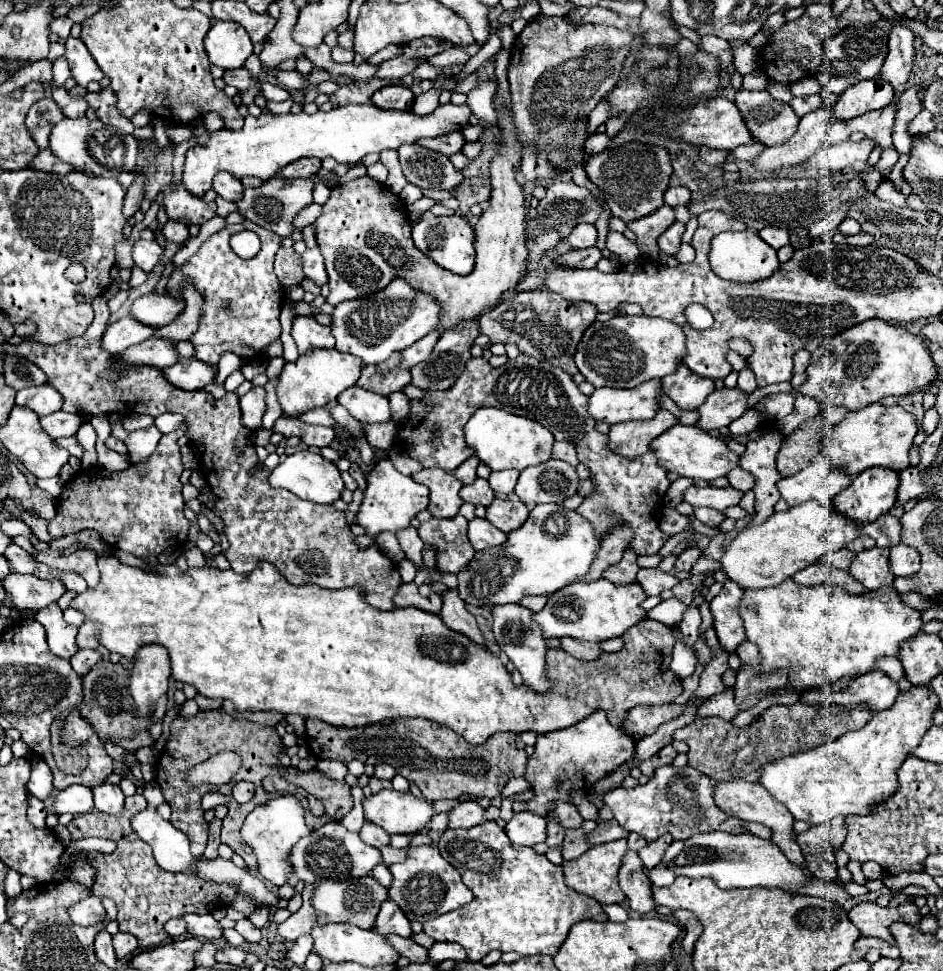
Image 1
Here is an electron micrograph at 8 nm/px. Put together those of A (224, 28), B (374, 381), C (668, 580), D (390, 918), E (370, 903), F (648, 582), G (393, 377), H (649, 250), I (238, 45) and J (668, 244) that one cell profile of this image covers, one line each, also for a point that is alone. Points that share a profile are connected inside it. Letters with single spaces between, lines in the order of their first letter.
A I
B G
C F
D
E
H
J

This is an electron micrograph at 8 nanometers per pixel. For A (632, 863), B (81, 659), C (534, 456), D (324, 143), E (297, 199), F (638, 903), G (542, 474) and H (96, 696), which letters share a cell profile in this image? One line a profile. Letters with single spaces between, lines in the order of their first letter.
A F
B
C
D
E
G
H

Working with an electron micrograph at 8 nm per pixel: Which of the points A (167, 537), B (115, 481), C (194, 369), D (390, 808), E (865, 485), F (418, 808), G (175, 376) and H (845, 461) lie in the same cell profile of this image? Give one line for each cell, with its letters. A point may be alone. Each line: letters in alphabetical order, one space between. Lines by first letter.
A B
C G
D F
E
H

